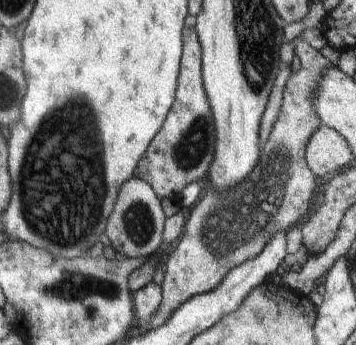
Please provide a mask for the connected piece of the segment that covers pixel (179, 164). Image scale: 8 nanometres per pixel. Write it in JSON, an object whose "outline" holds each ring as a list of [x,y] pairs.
{"outline":[[[193,28],[183,30],[182,67],[179,70],[179,91],[175,91],[175,107],[167,116],[167,123],[155,134],[146,154],[134,173],[137,179],[149,182],[159,199],[169,199],[179,204],[181,189],[192,181],[199,181],[208,171],[214,154],[214,123],[211,110],[203,93],[200,70],[200,45]]]}

